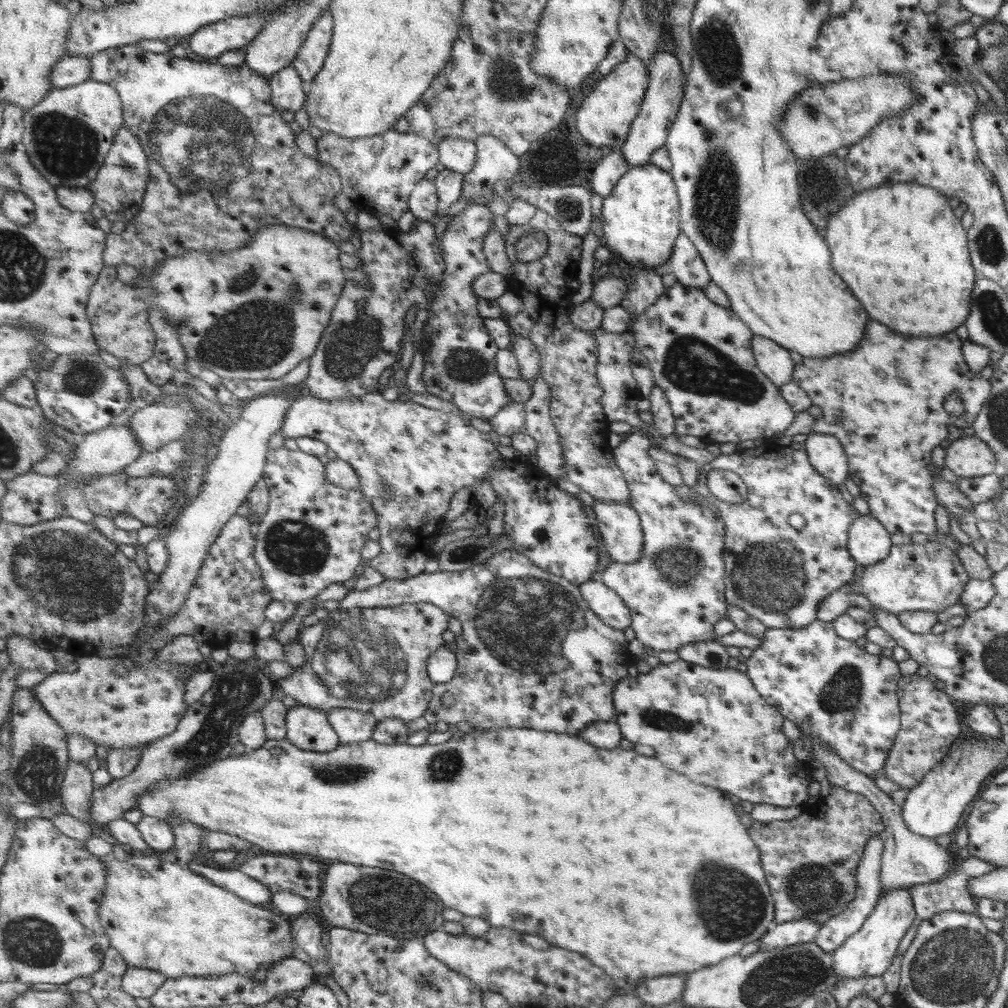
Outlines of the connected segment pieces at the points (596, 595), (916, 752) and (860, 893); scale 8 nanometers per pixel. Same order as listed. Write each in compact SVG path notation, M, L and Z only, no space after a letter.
M598 577L581 584L579 588L586 602L607 626L618 628L621 631L631 627L633 616L626 602Z
M916 674L900 676L896 690L899 708L899 730L891 747L887 749L885 763L880 774L889 782L897 784L903 790L919 784L921 776L929 772L939 760L943 760L945 752L955 742L962 726L955 707L946 693L935 688L935 680L922 678Z
M879 832L873 833L873 836L867 840L867 844L863 846L863 854L861 860L855 868L855 892L853 892L853 900L849 900L847 908L839 914L835 914L829 920L825 920L819 925L817 935L813 938L813 942L823 950L830 954L837 948L848 936L855 934L863 921L873 910L877 898L881 895L881 880L879 880L880 856L883 850L883 842Z

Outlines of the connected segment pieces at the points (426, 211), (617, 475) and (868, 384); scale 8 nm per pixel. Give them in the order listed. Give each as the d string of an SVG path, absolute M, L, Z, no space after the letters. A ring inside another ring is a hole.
M421 180L409 198L409 211L419 220L437 224L439 220L438 189L433 181Z
M538 210L537 217L531 223L523 226L509 225L506 238L506 251L514 261L515 272L508 278L508 290L523 297L523 310L517 316L506 316L506 321L512 329L514 336L521 335L531 339L542 357L542 373L545 381L551 389L550 413L556 426L556 433L560 436L565 455L565 478L577 485L581 490L587 492L595 500L601 502L621 502L627 504L632 500L633 493L622 469L619 468L614 458L614 449L608 444L610 421L603 408L602 396L605 394L603 387L599 384L599 346L593 332L574 328L571 320L571 311L575 310L575 304L569 300L572 295L570 280L576 276L577 264L581 260L582 239L571 232L567 232L559 220L555 220L550 212ZM534 229L543 229L550 236L550 249L547 256L534 261L523 262L517 258L517 242L521 236Z
M869 320L863 328L863 336L859 340L859 344L851 351L845 353L835 353L835 355L829 355L827 357L809 358L802 357L801 362L793 365L793 371L791 371L791 381L793 381L805 394L807 398L811 400L813 406L817 406L821 410L821 417L813 419L811 424L811 431L815 434L827 434L833 435L841 444L843 448L843 454L847 458L848 474L856 476L860 480L859 494L869 508L869 514L879 521L879 523L887 530L887 533L901 532L905 535L911 536L914 533L923 533L926 536L936 532L935 520L933 519L933 512L937 508L937 502L935 502L935 496L931 492L931 477L932 473L927 469L927 464L930 462L931 450L935 446L941 444L941 440L946 440L947 426L955 426L955 428L969 428L975 415L982 407L983 401L987 398L990 391L989 381L982 378L979 374L971 372L967 368L967 364L963 360L961 354L961 341L957 338L956 334L949 332L942 336L935 336L935 338L907 338L907 336L899 336L891 330L887 330L883 324L879 322L873 322ZM952 392L958 392L960 400L963 405L963 413L958 417L949 416L945 410L943 410L943 400Z

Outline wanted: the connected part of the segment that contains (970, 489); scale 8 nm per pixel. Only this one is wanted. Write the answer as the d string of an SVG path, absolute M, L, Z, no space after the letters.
M989 473L974 477L958 477L957 489L963 495L967 495L967 499L971 501L971 505L987 502L995 499L1001 492L1001 479L995 473Z

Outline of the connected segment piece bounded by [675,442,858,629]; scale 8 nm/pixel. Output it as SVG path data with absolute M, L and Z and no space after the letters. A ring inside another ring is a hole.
M775 442L764 444L761 449L744 449L727 455L718 455L705 464L695 466L698 482L692 487L675 486L675 492L683 502L701 505L699 496L707 500L715 510L715 516L725 525L723 537L725 600L730 606L737 606L747 614L761 621L767 628L798 629L816 618L818 603L829 594L847 587L854 572L854 561L847 551L847 534L857 511L851 507L827 478L823 478L811 464L803 450L780 447ZM711 469L731 470L746 486L743 502L737 504L719 501L705 489L704 480ZM790 514L801 514L803 528L791 528L787 522Z

